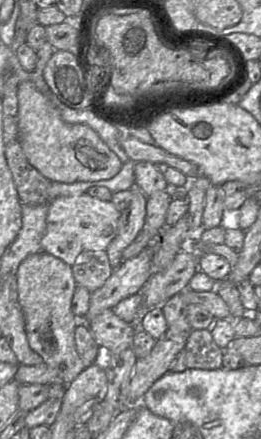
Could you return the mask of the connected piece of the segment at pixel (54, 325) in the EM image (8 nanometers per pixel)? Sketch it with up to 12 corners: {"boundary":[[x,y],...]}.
{"boundary":[[29,255],[17,273],[29,346],[71,383],[75,348],[72,267]]}

